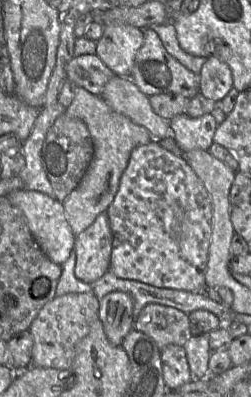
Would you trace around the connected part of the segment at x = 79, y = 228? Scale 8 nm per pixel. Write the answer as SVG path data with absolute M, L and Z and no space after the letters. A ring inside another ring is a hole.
M77 87L73 101L66 107L64 114L85 122L94 146L93 158L78 186L63 201L68 223L77 236L88 228L101 214L106 213L118 191L134 148L148 144L154 138L143 126L113 110L105 100L90 91Z

